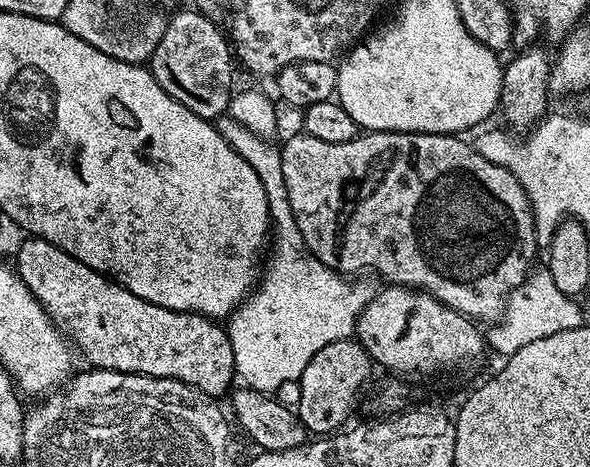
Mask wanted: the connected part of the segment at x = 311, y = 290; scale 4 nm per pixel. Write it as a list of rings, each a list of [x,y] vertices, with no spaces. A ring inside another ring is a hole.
[[[230,116],[218,119],[217,125],[219,134],[225,136],[225,140],[245,159],[249,168],[253,168],[253,172],[261,176],[265,184],[265,194],[269,200],[273,245],[262,267],[257,289],[248,294],[247,301],[242,302],[238,310],[231,315],[226,332],[231,337],[238,381],[242,385],[253,387],[254,390],[260,390],[262,394],[274,395],[279,392],[275,390],[281,389],[282,386],[287,386],[290,382],[291,385],[298,383],[300,376],[305,372],[305,364],[309,364],[309,360],[313,360],[313,356],[317,356],[317,352],[321,352],[325,344],[339,342],[342,338],[351,338],[356,333],[361,312],[375,297],[377,286],[371,282],[359,282],[363,280],[352,281],[355,283],[350,286],[347,283],[350,281],[344,275],[321,264],[321,260],[317,260],[317,256],[313,256],[307,249],[305,240],[293,220],[293,208],[289,204],[289,192],[285,188],[285,176],[281,172],[279,150],[271,147],[270,141],[259,138],[249,128],[243,127]]]

